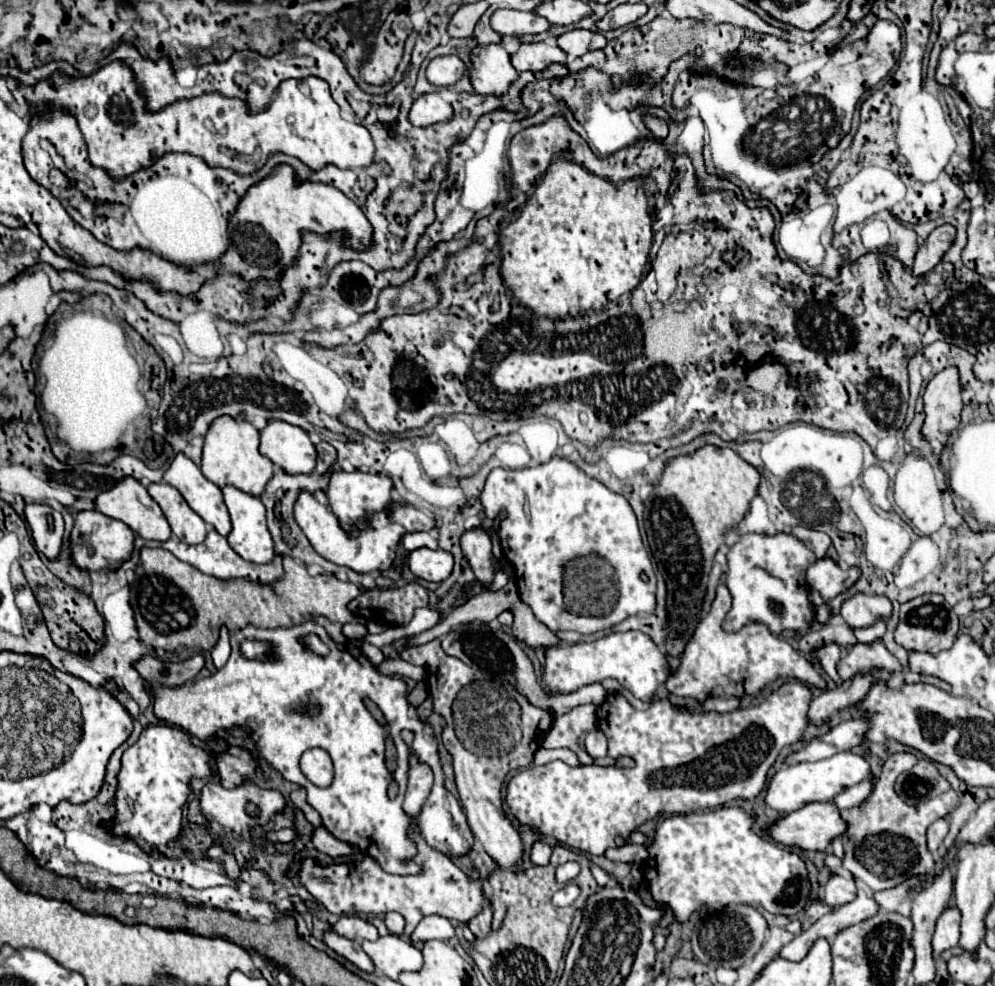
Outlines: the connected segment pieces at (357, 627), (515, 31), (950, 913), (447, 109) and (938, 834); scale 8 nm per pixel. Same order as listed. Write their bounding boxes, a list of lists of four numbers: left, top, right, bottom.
[[343,624,367,640],[491,10,551,36],[933,908,961,958],[409,94,453,128],[927,818,947,854]]

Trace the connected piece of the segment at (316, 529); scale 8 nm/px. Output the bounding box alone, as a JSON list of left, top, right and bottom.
[295,492,437,574]

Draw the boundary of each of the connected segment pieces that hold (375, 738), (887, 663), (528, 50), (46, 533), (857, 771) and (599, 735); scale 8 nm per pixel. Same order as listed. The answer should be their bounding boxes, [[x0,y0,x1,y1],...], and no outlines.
[[153,622,475,876],[839,642,903,680],[511,44,567,72],[25,504,63,558],[765,752,869,812],[585,730,607,758]]

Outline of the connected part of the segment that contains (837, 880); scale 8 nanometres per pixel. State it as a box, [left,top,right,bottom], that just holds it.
[823,876,857,906]

